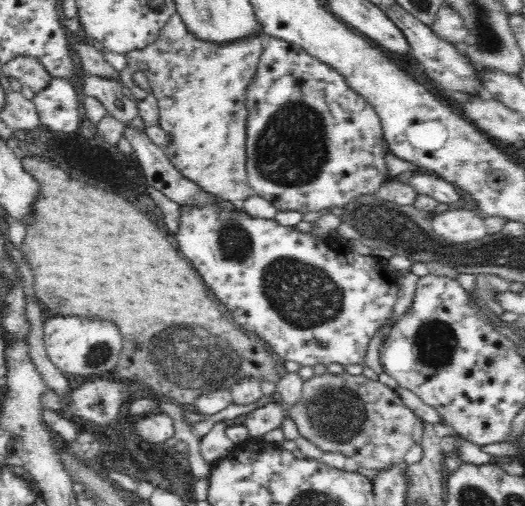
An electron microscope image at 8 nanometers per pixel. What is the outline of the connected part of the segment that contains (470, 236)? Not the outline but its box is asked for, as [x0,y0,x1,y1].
[430,209,486,244]

